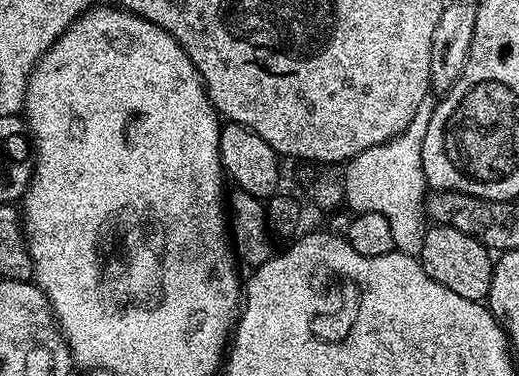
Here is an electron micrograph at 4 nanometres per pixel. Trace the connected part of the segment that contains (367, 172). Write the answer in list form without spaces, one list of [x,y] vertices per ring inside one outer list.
[[[435,94],[425,95],[403,133],[386,143],[366,149],[350,159],[343,168],[342,190],[345,205],[352,209],[353,214],[379,212],[386,216],[388,225],[391,226],[395,250],[415,257],[421,254],[423,237],[426,236],[426,221],[421,213],[428,193],[424,177],[423,147],[437,100]]]

